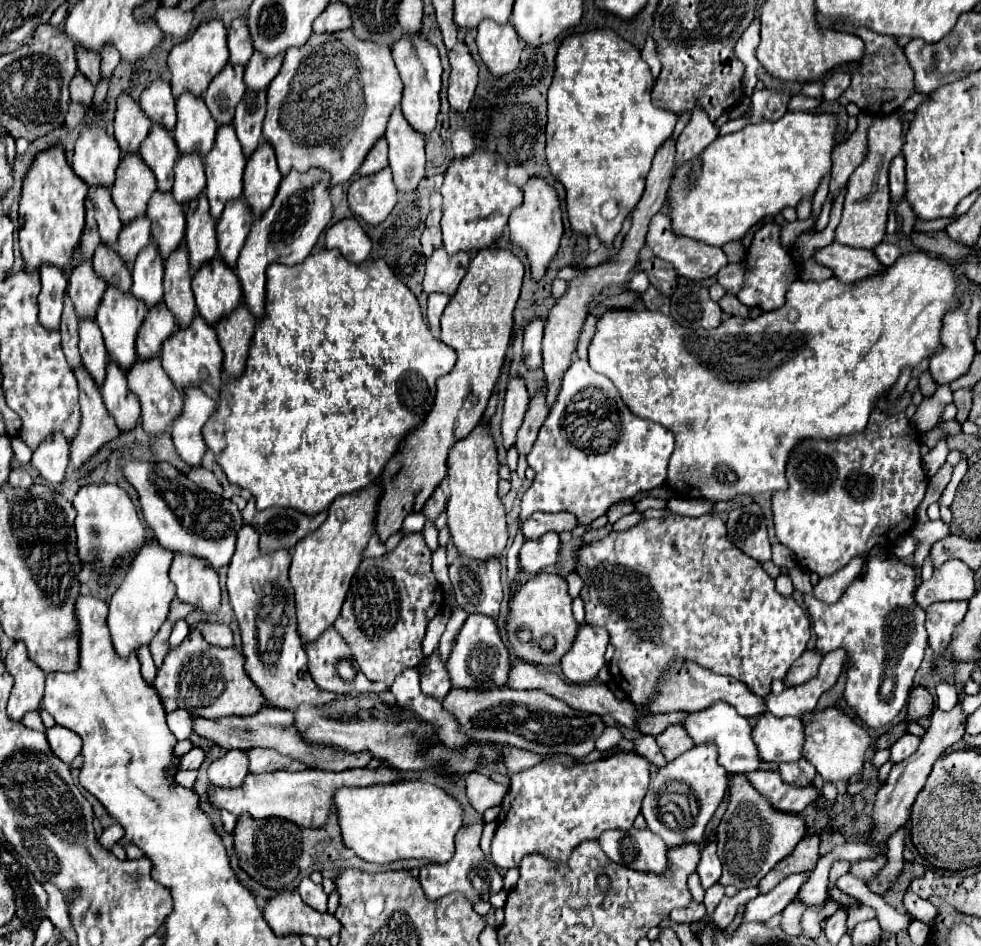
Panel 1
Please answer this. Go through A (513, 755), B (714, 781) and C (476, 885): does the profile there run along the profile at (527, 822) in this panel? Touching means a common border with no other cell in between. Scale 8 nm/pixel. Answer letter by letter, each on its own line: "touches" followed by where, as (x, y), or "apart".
A: touches (529, 767)
B: touches (647, 790)
C: touches (495, 865)

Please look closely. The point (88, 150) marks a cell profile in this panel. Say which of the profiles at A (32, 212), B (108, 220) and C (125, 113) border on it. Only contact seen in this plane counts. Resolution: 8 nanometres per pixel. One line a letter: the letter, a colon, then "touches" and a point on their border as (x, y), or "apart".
A: touches (79, 176)
B: touches (99, 185)
C: touches (116, 141)

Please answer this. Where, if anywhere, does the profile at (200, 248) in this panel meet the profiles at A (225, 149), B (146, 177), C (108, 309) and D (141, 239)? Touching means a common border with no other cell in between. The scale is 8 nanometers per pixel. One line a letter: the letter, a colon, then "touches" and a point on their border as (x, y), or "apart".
A: touches (209, 206)
B: apart
C: apart
D: apart

